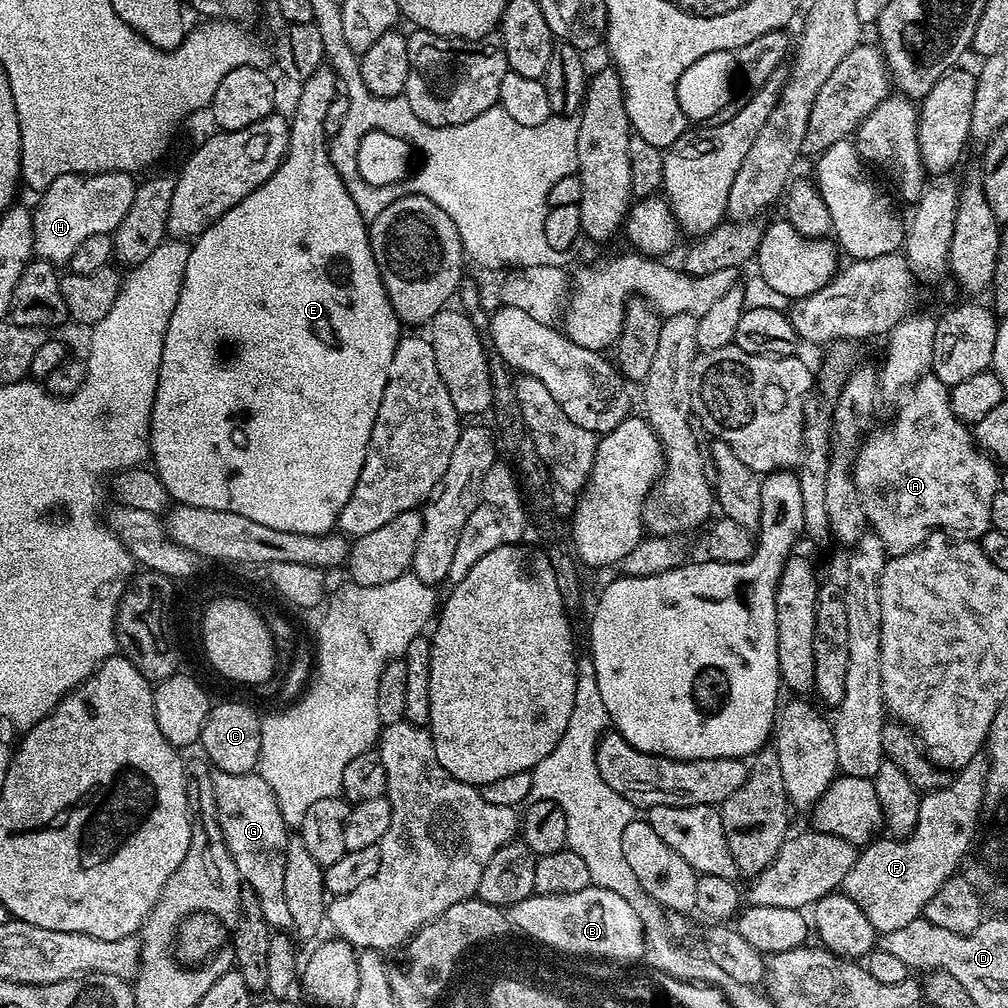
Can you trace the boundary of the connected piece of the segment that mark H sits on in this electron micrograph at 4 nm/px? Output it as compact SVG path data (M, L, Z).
M71 172L62 174L50 182L50 186L44 192L39 193L36 208L31 209L32 233L34 234L33 253L39 259L49 260L57 266L67 265L68 259L78 250L78 246L86 238L93 234L111 234L116 231L118 222L126 218L126 212L130 210L130 204L134 202L137 181L131 172Z

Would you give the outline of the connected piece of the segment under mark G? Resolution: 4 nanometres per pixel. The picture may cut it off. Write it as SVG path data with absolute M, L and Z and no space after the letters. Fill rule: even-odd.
M213 771L210 776L210 795L216 804L216 820L220 823L224 841L234 858L234 866L238 866L240 879L252 887L254 894L258 894L258 906L262 906L262 918L266 918L269 929L291 929L290 910L286 906L284 896L286 846L290 839L290 829L288 823L282 818L282 810L278 810L274 790L270 790L270 786L266 786L266 782L256 772L226 774Z

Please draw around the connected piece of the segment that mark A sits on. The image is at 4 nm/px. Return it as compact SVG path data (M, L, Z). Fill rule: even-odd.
M931 374L923 376L922 379L910 389L907 395L903 397L902 403L904 403L904 405L897 410L896 417L892 420L892 425L890 425L889 428L878 429L879 427L877 427L875 431L865 439L864 443L860 445L860 450L856 453L856 459L852 462L852 481L858 490L858 498L862 502L862 510L866 510L869 529L875 532L878 538L882 538L884 550L888 553L889 557L901 556L910 550L921 548L921 546L936 533L958 540L979 541L980 537L992 528L990 502L994 502L994 494L1000 491L1001 469L998 467L997 461L993 460L987 452L978 447L974 439L973 429L956 417L952 409L949 385L941 382L938 377Z

